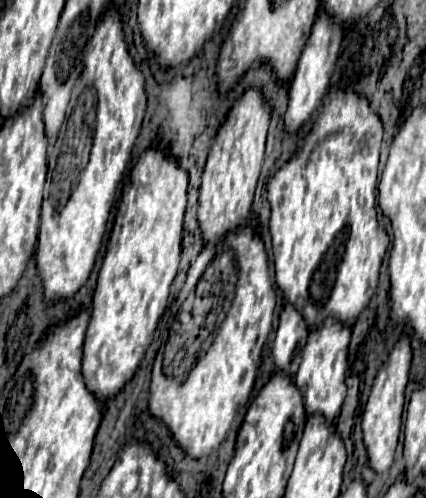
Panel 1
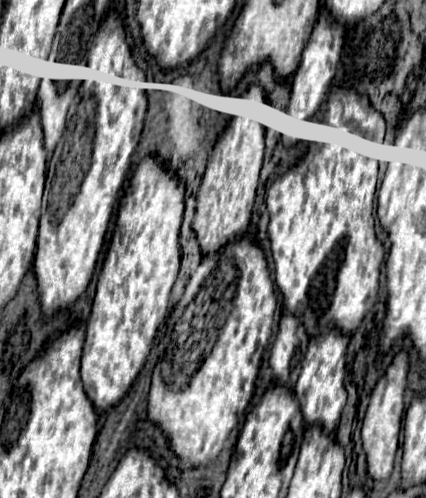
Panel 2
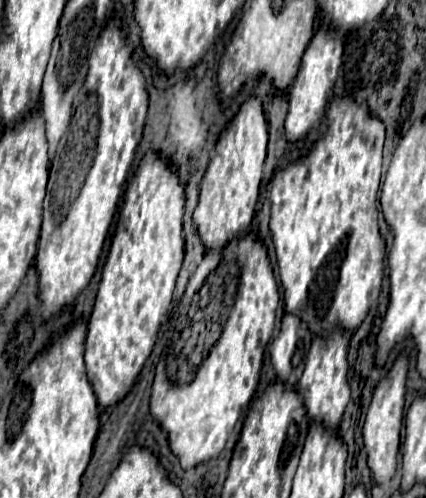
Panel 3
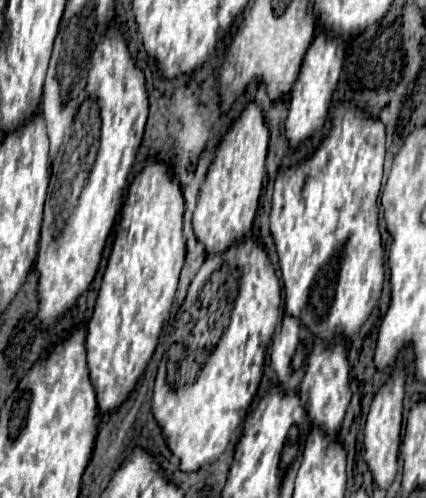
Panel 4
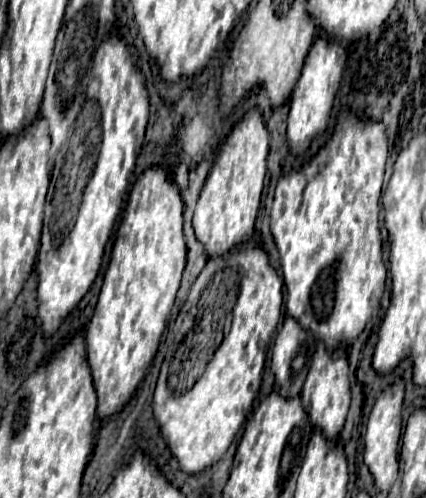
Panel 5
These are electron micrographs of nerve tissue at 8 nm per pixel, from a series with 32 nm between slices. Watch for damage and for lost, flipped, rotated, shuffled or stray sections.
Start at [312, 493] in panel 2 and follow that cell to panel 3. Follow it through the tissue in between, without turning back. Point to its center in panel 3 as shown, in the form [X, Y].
[318, 486]

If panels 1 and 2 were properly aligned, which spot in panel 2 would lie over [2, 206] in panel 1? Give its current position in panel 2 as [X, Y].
[0, 213]

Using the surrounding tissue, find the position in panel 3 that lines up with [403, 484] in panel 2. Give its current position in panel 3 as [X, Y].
[404, 480]

